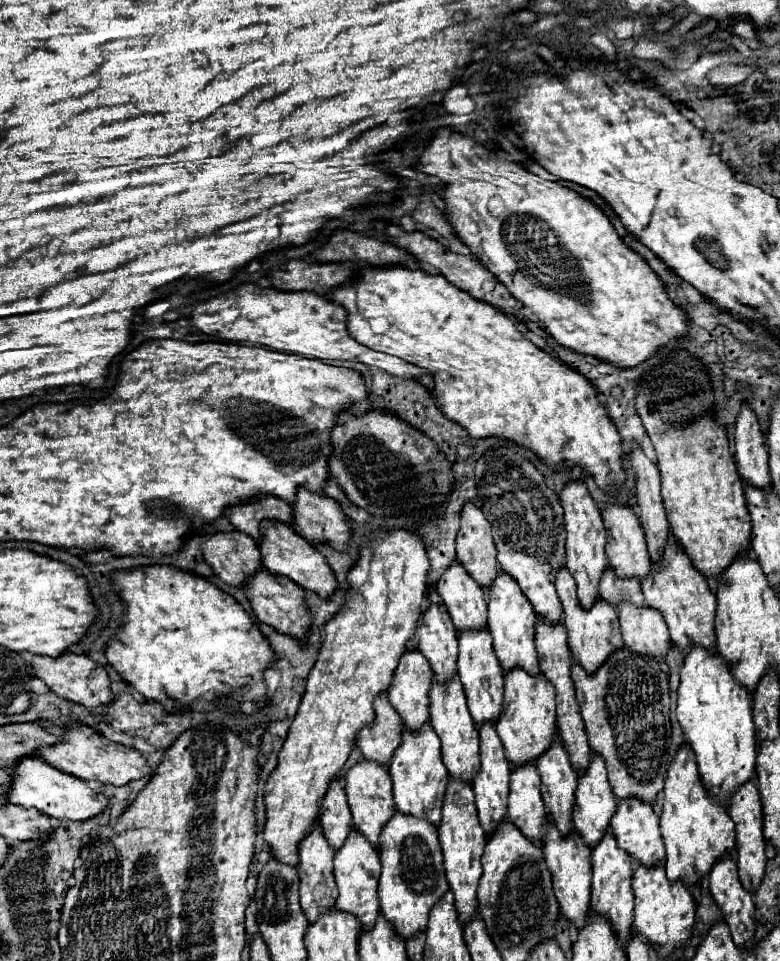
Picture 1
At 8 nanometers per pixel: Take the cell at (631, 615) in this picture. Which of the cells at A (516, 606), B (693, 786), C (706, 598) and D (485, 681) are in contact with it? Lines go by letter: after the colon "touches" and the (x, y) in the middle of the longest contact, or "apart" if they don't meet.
A: apart
B: apart
C: touches (663, 620)
D: apart

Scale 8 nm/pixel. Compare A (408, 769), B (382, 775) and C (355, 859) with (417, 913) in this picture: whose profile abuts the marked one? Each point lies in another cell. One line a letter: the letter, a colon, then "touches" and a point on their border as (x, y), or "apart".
A: touches (417, 818)
B: touches (383, 829)
C: touches (378, 881)

